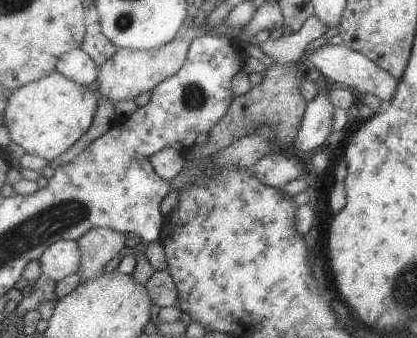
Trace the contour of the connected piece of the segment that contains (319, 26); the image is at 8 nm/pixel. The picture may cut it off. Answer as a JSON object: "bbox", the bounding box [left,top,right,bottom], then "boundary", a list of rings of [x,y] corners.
{"bbox":[259,16,329,64],"boundary":[[[311,16],[303,24],[303,27],[297,32],[285,32],[281,39],[265,40],[259,43],[260,49],[264,52],[274,64],[279,63],[281,60],[285,62],[298,62],[302,61],[305,57],[305,48],[308,47],[309,43],[322,37],[324,33],[329,29],[321,19],[317,16]]]}

